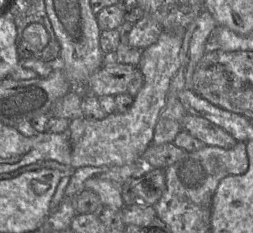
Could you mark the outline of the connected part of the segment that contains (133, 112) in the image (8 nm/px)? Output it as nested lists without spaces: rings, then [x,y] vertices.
[[[163,30],[154,44],[142,50],[138,67],[143,74],[144,84],[126,113],[114,112],[101,120],[83,116],[70,121],[68,137],[73,170],[84,166],[123,166],[141,161],[142,154],[152,143],[170,83],[180,67],[183,38],[184,33]]]

